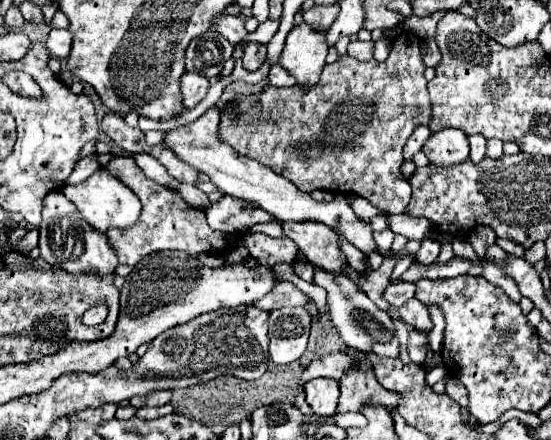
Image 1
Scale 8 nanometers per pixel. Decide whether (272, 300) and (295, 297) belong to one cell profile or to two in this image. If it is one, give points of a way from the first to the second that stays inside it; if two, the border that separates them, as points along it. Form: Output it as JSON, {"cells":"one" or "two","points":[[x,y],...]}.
{"cells":"one","points":[[283,298]]}

